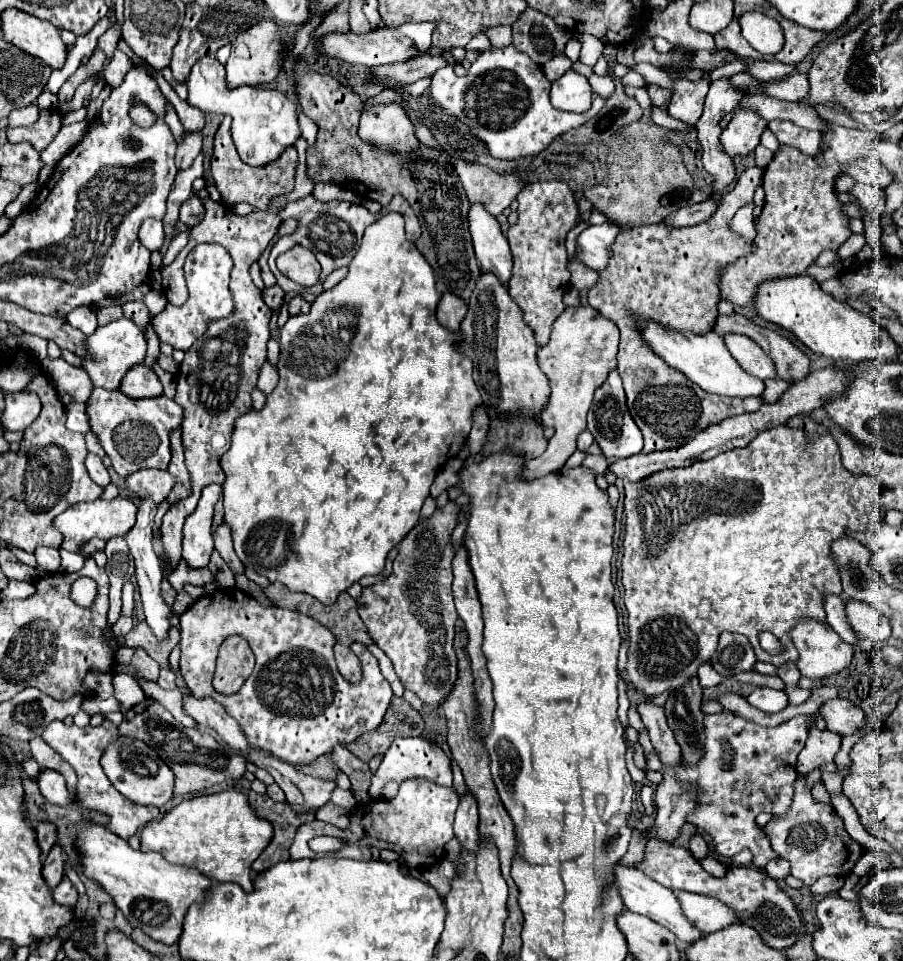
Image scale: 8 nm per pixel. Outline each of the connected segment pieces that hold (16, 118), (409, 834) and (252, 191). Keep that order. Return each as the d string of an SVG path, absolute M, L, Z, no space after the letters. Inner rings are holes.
M30 105L24 109L16 109L8 115L8 125L10 127L22 127L22 125L32 125L38 119L38 107Z
M410 779L400 785L400 791L394 799L374 799L364 805L358 805L354 813L350 815L348 829L340 829L336 825L324 823L314 819L312 823L300 825L294 837L294 843L290 847L290 859L306 859L316 857L314 851L310 851L308 841L322 835L322 833L344 833L348 839L348 845L338 853L346 859L370 859L372 847L376 849L392 849L396 851L404 863L410 869L426 869L430 865L440 863L444 845L454 837L452 821L454 813L458 809L458 795L454 789L438 787L436 783L426 783L424 779Z
M222 119L216 135L214 135L214 151L212 151L212 159L210 159L210 171L212 171L212 179L216 189L220 191L222 203L230 209L234 209L234 205L238 203L250 203L254 209L266 209L270 197L288 193L294 189L294 177L296 177L296 165L298 165L298 153L296 147L288 147L276 161L264 165L264 167L250 167L246 165L232 141L230 135L230 119Z

